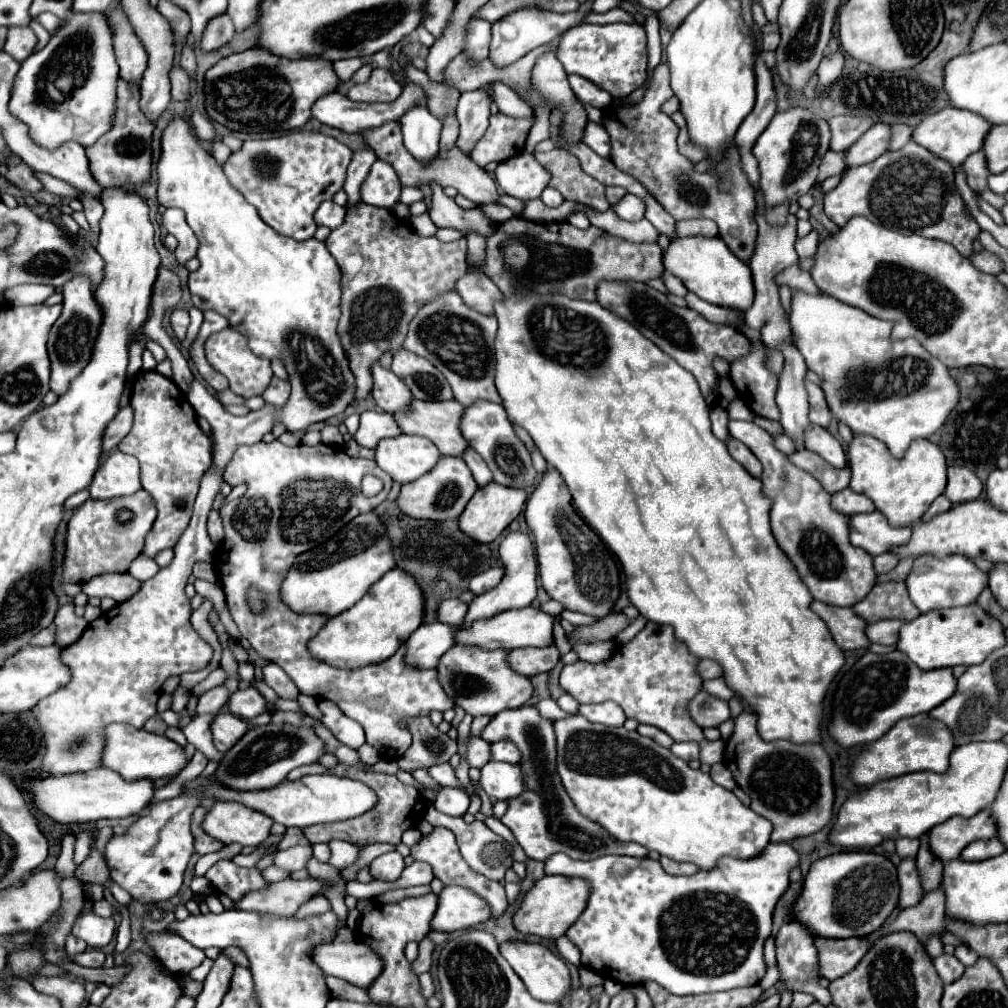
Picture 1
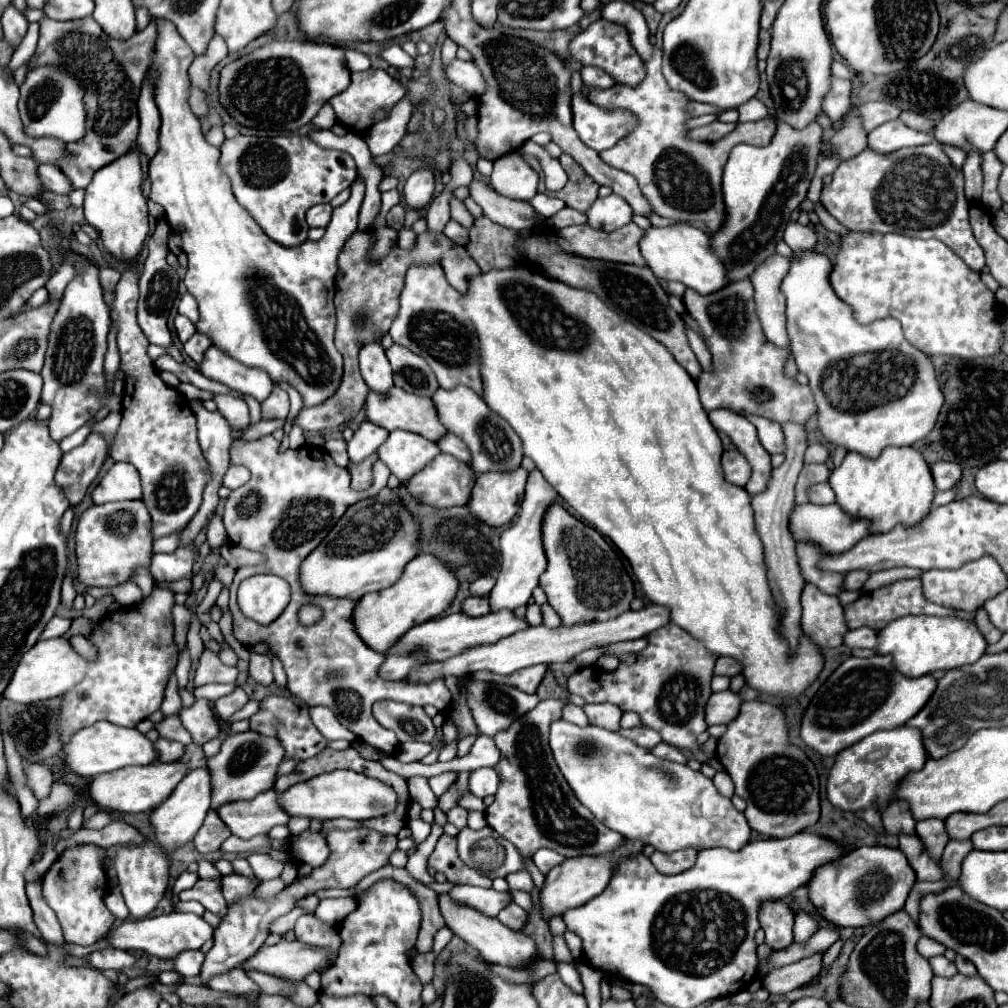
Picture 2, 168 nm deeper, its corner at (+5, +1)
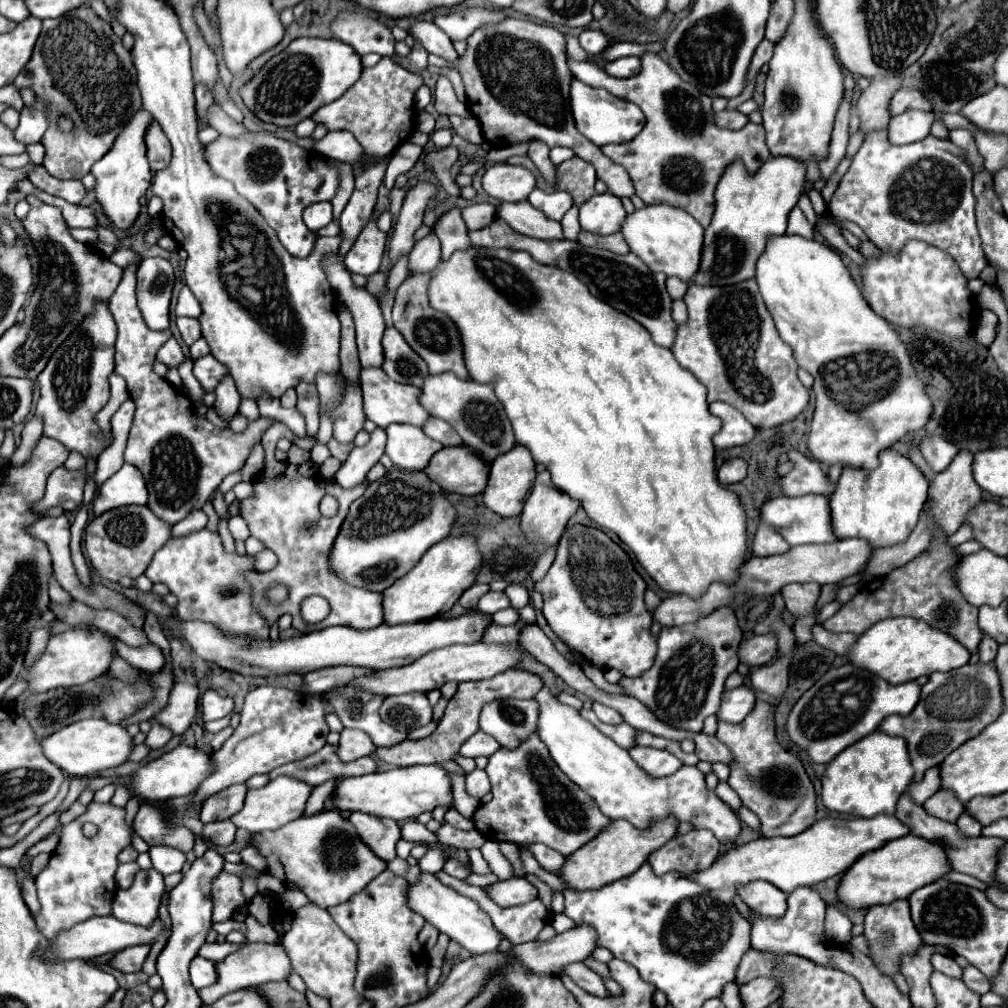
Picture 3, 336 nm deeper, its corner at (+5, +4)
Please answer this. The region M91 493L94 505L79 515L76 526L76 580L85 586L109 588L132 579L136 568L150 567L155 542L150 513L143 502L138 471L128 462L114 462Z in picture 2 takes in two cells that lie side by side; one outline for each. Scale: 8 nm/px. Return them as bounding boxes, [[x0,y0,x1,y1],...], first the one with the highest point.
[[91,462,142,505],[76,500,155,588]]

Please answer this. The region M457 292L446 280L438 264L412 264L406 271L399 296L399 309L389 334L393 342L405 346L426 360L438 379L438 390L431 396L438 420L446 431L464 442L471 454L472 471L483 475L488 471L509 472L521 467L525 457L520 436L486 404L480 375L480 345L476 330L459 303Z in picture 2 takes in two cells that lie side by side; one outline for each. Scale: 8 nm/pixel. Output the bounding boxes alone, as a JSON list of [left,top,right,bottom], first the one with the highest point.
[[389,264,483,395],[431,385,525,475]]

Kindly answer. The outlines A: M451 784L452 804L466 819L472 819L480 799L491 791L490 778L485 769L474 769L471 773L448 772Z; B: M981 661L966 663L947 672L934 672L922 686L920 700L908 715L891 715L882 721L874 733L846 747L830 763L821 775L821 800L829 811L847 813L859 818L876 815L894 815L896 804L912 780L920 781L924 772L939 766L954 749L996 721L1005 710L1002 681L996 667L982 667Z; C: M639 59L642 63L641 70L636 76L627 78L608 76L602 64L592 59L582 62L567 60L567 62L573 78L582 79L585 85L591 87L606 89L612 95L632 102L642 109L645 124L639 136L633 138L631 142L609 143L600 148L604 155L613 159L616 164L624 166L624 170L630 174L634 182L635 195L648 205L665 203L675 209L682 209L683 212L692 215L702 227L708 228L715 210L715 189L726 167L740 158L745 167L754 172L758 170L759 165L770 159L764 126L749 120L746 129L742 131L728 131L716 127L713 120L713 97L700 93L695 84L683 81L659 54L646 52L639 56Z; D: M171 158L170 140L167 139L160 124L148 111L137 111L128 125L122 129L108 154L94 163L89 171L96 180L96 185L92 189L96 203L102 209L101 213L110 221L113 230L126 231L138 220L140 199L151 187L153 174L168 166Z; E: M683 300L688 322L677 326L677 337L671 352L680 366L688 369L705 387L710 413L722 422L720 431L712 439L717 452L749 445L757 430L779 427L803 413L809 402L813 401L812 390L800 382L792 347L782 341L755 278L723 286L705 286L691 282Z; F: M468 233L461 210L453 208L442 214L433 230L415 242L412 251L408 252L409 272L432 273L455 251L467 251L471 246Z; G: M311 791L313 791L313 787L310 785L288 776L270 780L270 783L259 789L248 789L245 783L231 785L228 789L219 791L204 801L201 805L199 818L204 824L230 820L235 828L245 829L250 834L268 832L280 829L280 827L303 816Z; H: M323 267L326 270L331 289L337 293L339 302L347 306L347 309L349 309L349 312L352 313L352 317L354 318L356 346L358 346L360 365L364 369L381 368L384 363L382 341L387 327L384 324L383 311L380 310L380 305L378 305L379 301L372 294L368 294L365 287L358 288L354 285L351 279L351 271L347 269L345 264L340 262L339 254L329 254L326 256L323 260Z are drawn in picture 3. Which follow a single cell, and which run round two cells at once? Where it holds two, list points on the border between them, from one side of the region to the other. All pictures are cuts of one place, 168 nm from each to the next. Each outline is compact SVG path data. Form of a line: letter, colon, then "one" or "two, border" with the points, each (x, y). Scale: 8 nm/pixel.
A: two, border (465, 774), (465, 789), (479, 800)
B: two, border (877, 731), (901, 736), (905, 740), (906, 750), (914, 772), (913, 779)
C: one
D: two, border (152, 118), (144, 129), (143, 137), (146, 149), (145, 157), (152, 174)
E: two, border (709, 404), (713, 401), (722, 401), (730, 404), (756, 430)
F: two, border (433, 229), (440, 243), (441, 260)
G: two, border (249, 789), (244, 797), (242, 807), (229, 819)
H: one

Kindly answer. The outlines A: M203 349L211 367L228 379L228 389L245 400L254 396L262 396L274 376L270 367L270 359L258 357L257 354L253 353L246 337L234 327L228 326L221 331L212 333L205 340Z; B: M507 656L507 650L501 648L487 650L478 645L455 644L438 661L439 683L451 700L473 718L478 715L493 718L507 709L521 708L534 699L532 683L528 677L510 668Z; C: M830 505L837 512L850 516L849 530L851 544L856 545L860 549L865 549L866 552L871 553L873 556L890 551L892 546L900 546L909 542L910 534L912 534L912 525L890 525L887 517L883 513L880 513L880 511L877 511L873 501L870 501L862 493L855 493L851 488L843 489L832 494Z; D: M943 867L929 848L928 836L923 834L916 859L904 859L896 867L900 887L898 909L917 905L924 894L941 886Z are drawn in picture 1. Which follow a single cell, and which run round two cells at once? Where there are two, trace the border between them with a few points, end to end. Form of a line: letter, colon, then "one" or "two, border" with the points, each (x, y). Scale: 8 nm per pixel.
A: one
B: one
C: two, border (876, 510), (862, 512), (849, 515)
D: two, border (914, 860), (918, 877), (923, 894)

